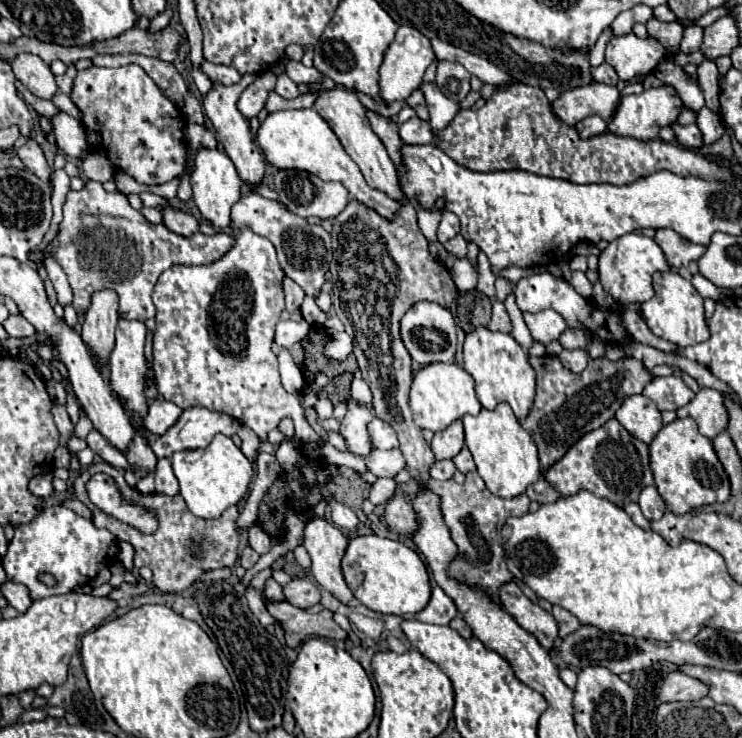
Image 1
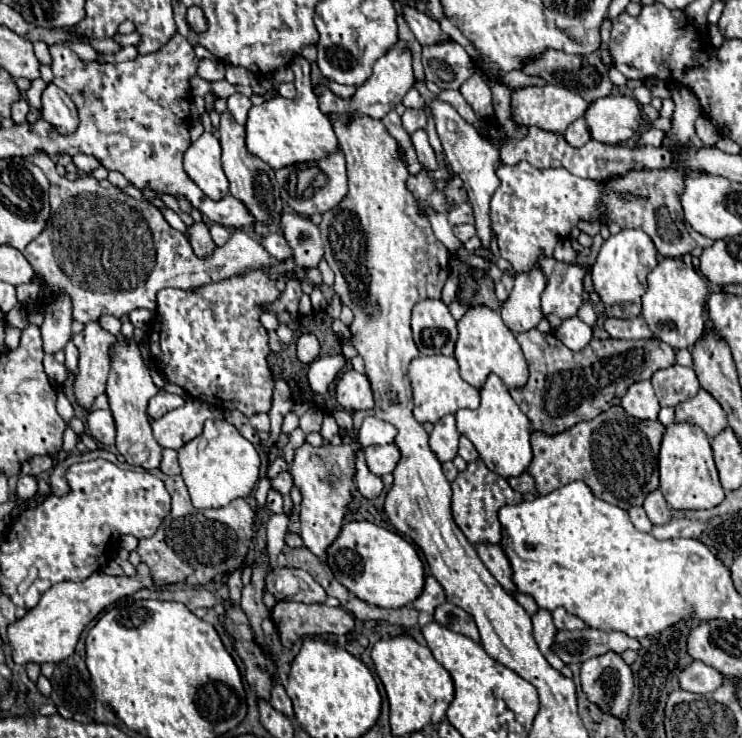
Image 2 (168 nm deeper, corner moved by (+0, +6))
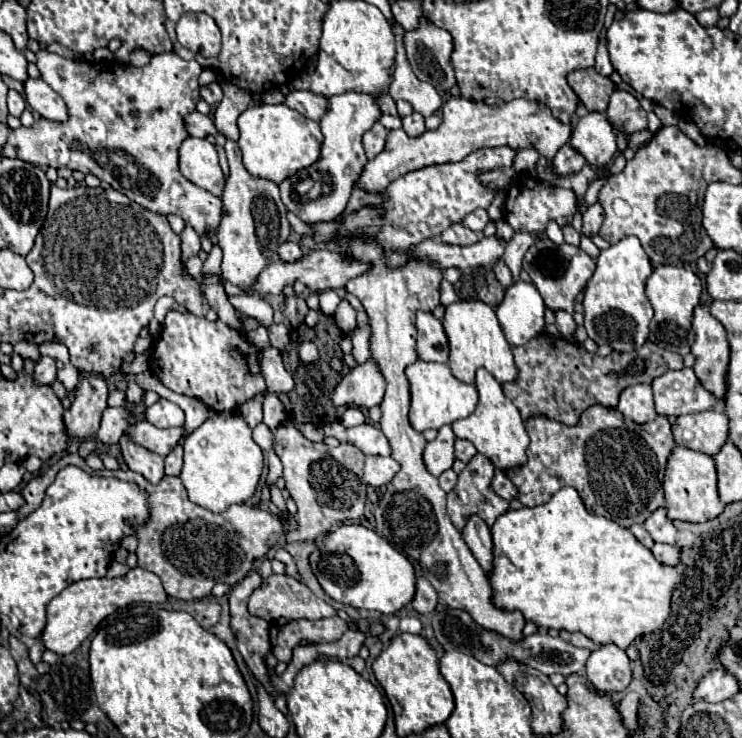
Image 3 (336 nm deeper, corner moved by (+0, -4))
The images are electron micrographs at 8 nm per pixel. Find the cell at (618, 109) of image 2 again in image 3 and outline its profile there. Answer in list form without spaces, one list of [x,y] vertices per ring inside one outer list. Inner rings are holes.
[[[589,113],[577,119],[569,145],[585,157],[591,167],[603,169],[617,155],[617,135],[603,113]]]

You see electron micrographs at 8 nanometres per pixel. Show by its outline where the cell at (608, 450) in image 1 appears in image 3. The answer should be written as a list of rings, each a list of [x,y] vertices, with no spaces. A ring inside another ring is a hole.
[[[593,405],[581,413],[579,423],[573,427],[565,427],[565,423],[557,423],[555,419],[549,419],[545,415],[533,415],[525,421],[525,429],[531,437],[527,451],[529,459],[525,465],[505,471],[505,475],[517,487],[517,499],[525,507],[547,503],[561,487],[573,487],[581,495],[587,511],[593,511],[593,515],[603,515],[629,529],[635,523],[643,523],[655,509],[665,505],[661,483],[667,459],[675,447],[667,417],[657,415],[651,423],[637,425],[625,419],[617,409]]]

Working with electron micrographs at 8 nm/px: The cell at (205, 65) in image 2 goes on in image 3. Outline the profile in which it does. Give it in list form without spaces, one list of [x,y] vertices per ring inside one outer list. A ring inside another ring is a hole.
[[[209,83],[205,87],[199,87],[199,95],[209,105],[217,105],[221,101],[221,97],[223,97],[223,91],[221,91],[221,87],[217,83]]]

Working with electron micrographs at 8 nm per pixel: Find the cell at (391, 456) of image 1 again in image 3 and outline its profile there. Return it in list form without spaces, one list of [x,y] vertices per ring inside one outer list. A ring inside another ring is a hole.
[[[377,455],[365,459],[365,481],[373,487],[387,485],[397,471],[399,471],[399,463],[393,457]]]

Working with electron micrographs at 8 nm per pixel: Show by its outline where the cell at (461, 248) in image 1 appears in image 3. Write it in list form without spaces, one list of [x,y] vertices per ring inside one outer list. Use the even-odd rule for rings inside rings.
[[[455,223],[453,227],[449,227],[441,233],[441,241],[449,243],[449,245],[471,245],[471,243],[481,241],[483,237],[485,237],[483,231],[471,231],[467,227],[463,227],[461,223]]]

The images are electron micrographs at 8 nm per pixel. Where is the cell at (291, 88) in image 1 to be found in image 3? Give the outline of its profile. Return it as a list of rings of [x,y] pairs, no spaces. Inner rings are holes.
[[[291,91],[285,101],[287,107],[303,113],[305,117],[313,121],[321,121],[321,115],[325,115],[325,107],[329,107],[329,99],[325,95],[313,95],[313,91]]]

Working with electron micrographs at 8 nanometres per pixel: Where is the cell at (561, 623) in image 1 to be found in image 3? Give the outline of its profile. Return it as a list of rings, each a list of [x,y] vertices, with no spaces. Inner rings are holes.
[[[561,631],[561,637],[567,643],[575,645],[575,647],[583,647],[583,649],[589,649],[589,651],[595,651],[597,649],[597,645],[591,639],[587,639],[583,633],[567,633],[567,631]]]

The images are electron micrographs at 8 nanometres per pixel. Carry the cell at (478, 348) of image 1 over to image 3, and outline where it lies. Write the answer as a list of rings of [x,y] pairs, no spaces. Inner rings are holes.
[[[455,301],[445,307],[443,329],[449,339],[449,367],[451,373],[465,383],[475,381],[477,367],[485,367],[499,383],[513,381],[517,377],[517,367],[513,361],[511,345],[499,325],[499,319],[487,303],[481,301]]]

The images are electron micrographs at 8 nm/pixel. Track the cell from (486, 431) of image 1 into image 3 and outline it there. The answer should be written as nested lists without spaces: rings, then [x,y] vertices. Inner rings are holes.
[[[483,367],[477,369],[475,375],[475,387],[479,391],[479,403],[475,407],[475,411],[465,417],[465,419],[457,419],[451,427],[455,437],[459,439],[467,439],[475,445],[475,449],[479,453],[483,453],[485,457],[491,459],[491,463],[503,471],[523,465],[527,461],[527,447],[529,447],[529,435],[523,427],[523,419],[517,411],[517,407],[513,407],[511,399],[505,397],[501,383]]]

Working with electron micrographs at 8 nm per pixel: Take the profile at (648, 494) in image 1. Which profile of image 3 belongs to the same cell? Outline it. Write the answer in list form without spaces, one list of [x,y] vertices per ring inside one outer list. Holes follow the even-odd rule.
[[[665,507],[657,509],[655,513],[651,513],[651,515],[647,517],[647,521],[643,523],[643,527],[645,527],[647,533],[653,537],[655,543],[667,543],[667,545],[673,545],[673,543],[675,543],[677,529],[675,529],[673,523],[667,519]]]

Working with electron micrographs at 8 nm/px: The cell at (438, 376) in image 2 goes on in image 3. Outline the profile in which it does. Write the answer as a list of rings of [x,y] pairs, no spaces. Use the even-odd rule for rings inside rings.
[[[415,361],[405,369],[411,389],[411,407],[409,407],[409,421],[415,431],[425,429],[439,429],[443,425],[451,425],[457,419],[469,417],[477,405],[477,389],[475,385],[461,383],[451,375],[451,369],[443,363],[425,363]]]

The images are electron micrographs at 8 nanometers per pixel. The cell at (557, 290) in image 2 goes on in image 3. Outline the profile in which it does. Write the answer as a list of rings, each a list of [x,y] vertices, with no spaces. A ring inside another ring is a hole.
[[[539,239],[535,245],[529,247],[529,251],[523,257],[523,269],[533,279],[533,285],[539,289],[545,305],[553,311],[563,309],[573,313],[573,303],[583,285],[589,281],[595,269],[595,261],[581,249],[569,243],[555,245],[551,239]]]

